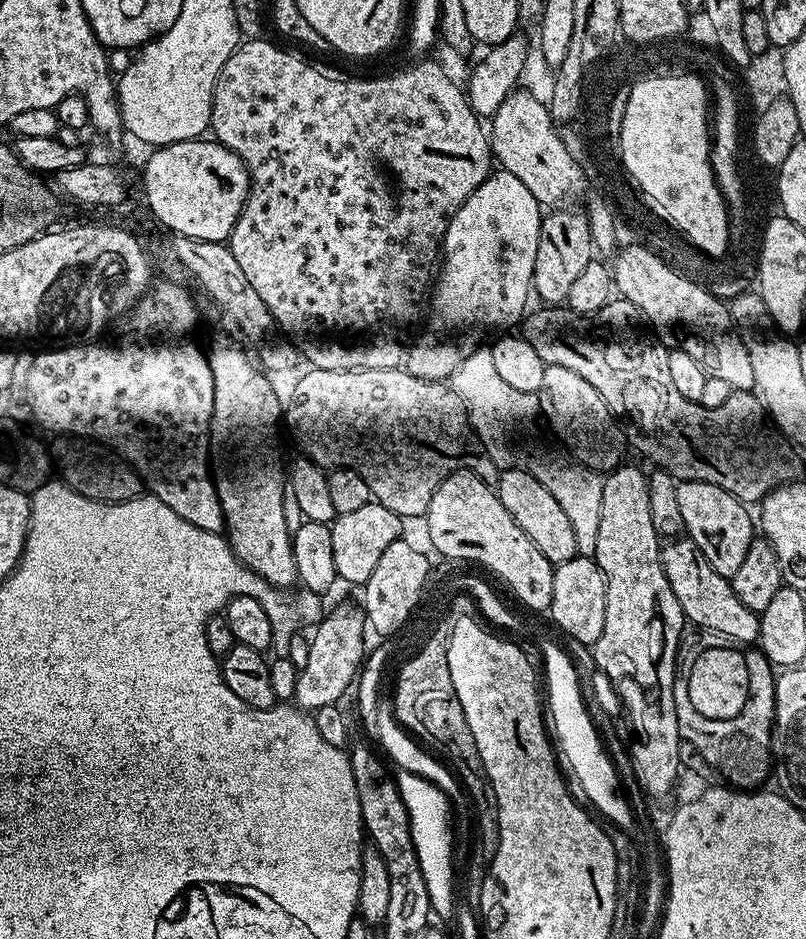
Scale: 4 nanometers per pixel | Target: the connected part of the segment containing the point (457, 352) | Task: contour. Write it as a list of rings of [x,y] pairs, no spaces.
[[[503,170],[489,174],[473,190],[470,198],[466,198],[466,202],[462,202],[462,206],[452,213],[442,245],[444,273],[441,276],[439,273],[438,283],[430,300],[432,329],[422,333],[410,344],[406,352],[406,371],[423,380],[447,381],[452,372],[458,370],[458,366],[462,366],[464,359],[474,351],[476,336],[506,323],[507,320],[519,321],[525,315],[529,307],[527,304],[532,287],[532,271],[538,254],[541,219],[542,206],[536,201],[534,194],[530,194],[530,190],[526,190],[526,186],[522,186],[522,182],[514,178],[514,174]]]

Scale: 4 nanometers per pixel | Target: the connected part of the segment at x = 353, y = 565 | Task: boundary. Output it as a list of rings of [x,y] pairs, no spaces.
[[[373,500],[351,514],[336,518],[331,525],[333,539],[334,566],[337,577],[344,583],[362,586],[369,580],[384,550],[403,535],[403,517],[400,517],[386,506]]]

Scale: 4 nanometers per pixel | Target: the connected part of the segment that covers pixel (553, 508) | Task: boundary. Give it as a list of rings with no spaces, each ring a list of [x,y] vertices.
[[[506,468],[501,471],[499,480],[494,485],[494,491],[497,498],[506,506],[506,511],[518,526],[522,526],[526,538],[538,546],[552,565],[558,565],[562,562],[570,562],[570,558],[578,555],[578,541],[574,538],[574,526],[570,526],[570,518],[566,518],[566,510],[558,506],[558,498],[534,478],[524,468]]]

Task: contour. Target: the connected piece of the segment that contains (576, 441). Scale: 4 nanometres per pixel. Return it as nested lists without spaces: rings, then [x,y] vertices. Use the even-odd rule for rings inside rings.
[[[547,365],[538,393],[538,408],[542,416],[548,419],[549,426],[576,451],[575,459],[584,467],[593,470],[621,467],[620,455],[626,449],[622,429],[606,402],[602,402],[602,394],[598,394],[586,378],[574,374],[574,370],[566,370],[566,366]]]

